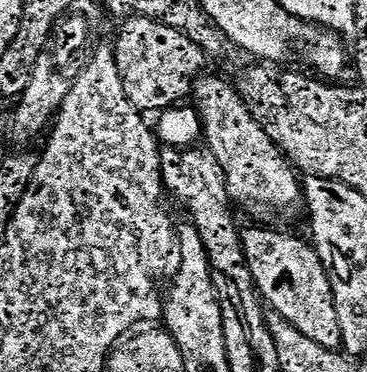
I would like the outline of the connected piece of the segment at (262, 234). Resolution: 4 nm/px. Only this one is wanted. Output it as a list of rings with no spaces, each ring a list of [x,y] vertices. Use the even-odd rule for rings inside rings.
[[[278,230],[241,231],[243,254],[251,269],[258,293],[275,314],[284,316],[308,340],[316,340],[324,348],[337,351],[342,344],[340,320],[336,316],[334,293],[318,251],[309,241],[301,242]]]

